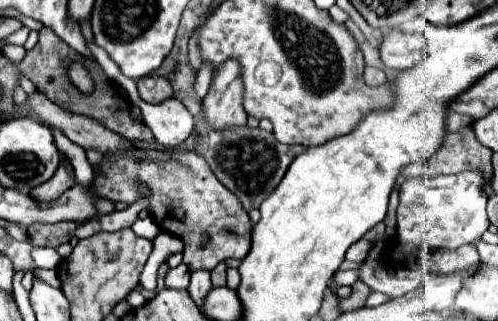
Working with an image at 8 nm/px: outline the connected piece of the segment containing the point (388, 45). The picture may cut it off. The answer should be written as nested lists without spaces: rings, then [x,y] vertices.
[[[393,30],[383,36],[379,52],[381,52],[381,60],[387,68],[407,70],[425,58],[427,48],[425,48],[423,36]]]

